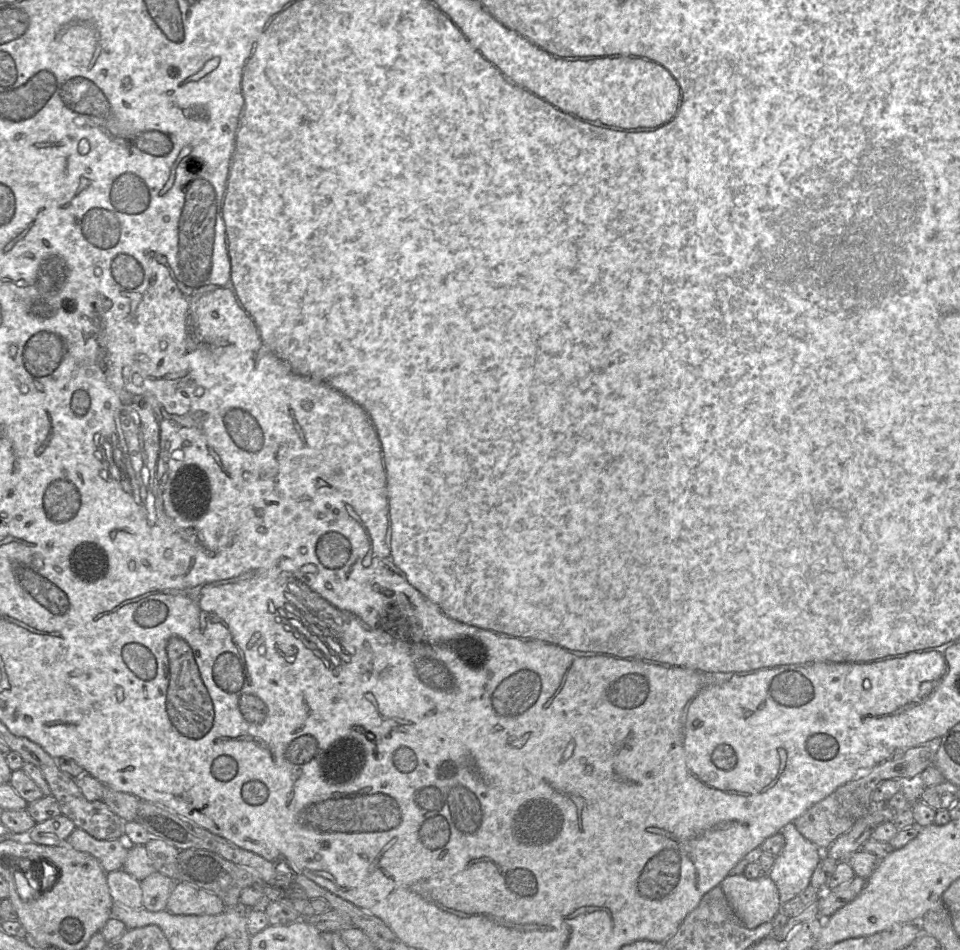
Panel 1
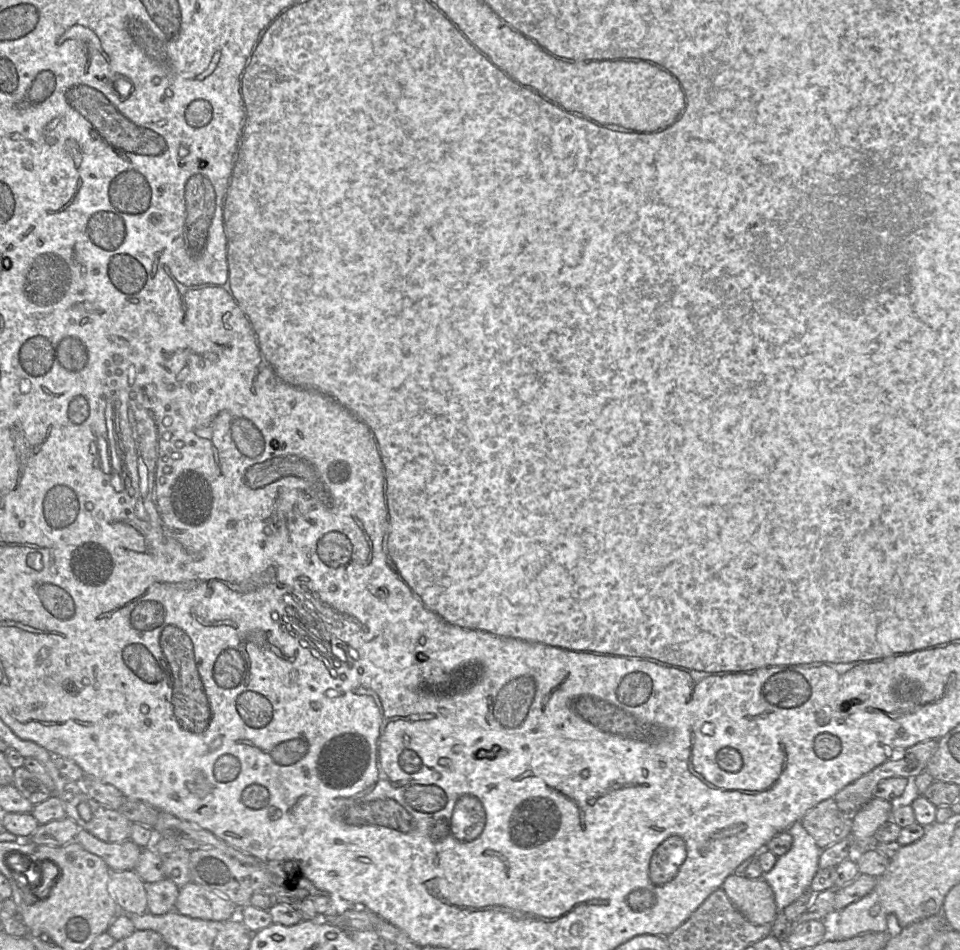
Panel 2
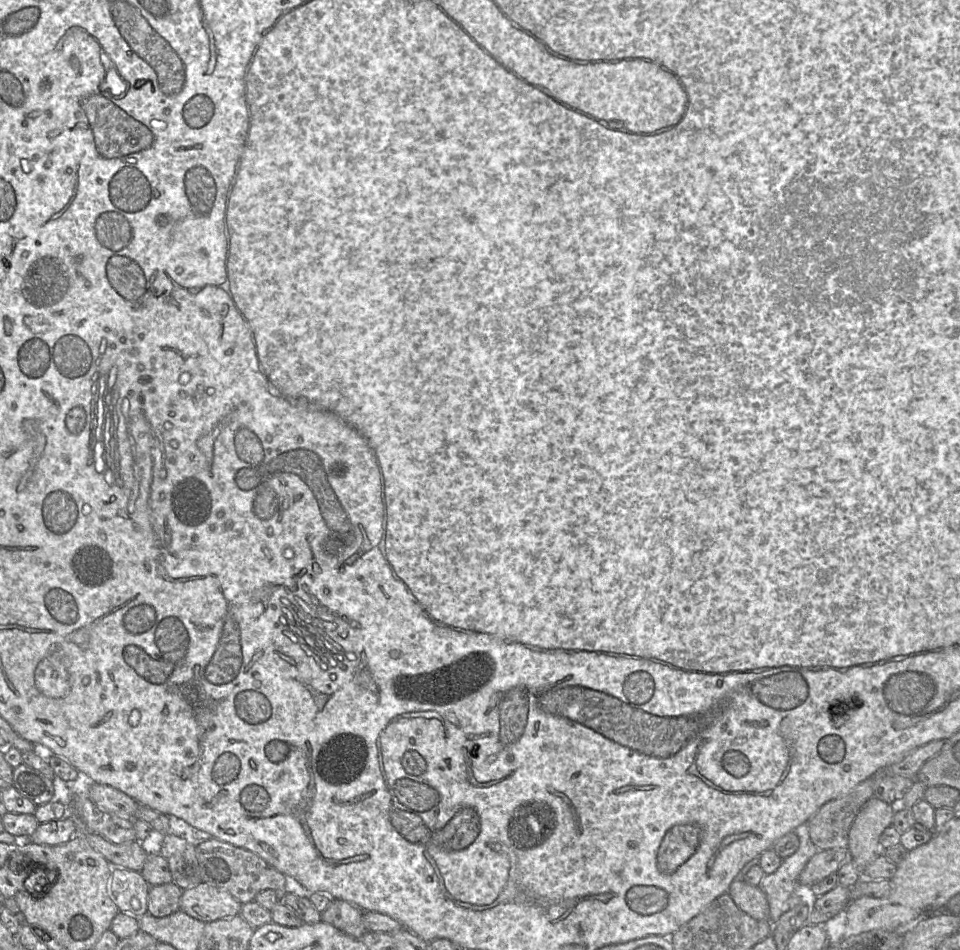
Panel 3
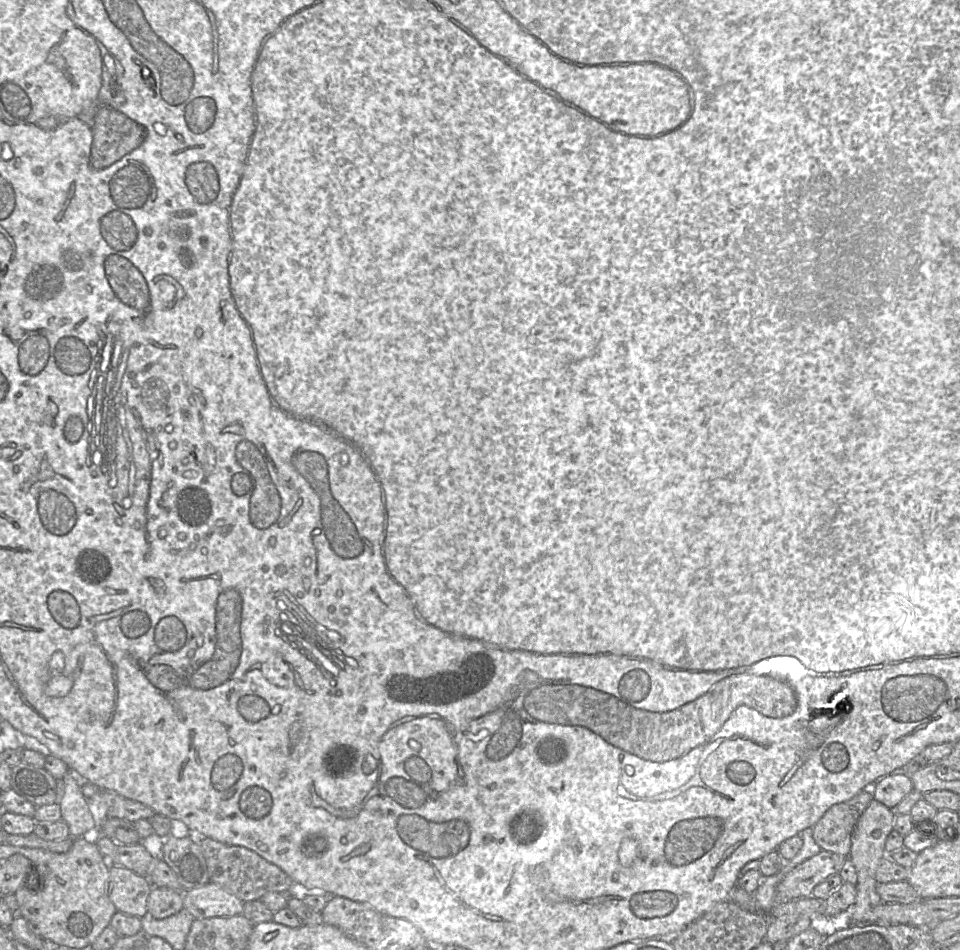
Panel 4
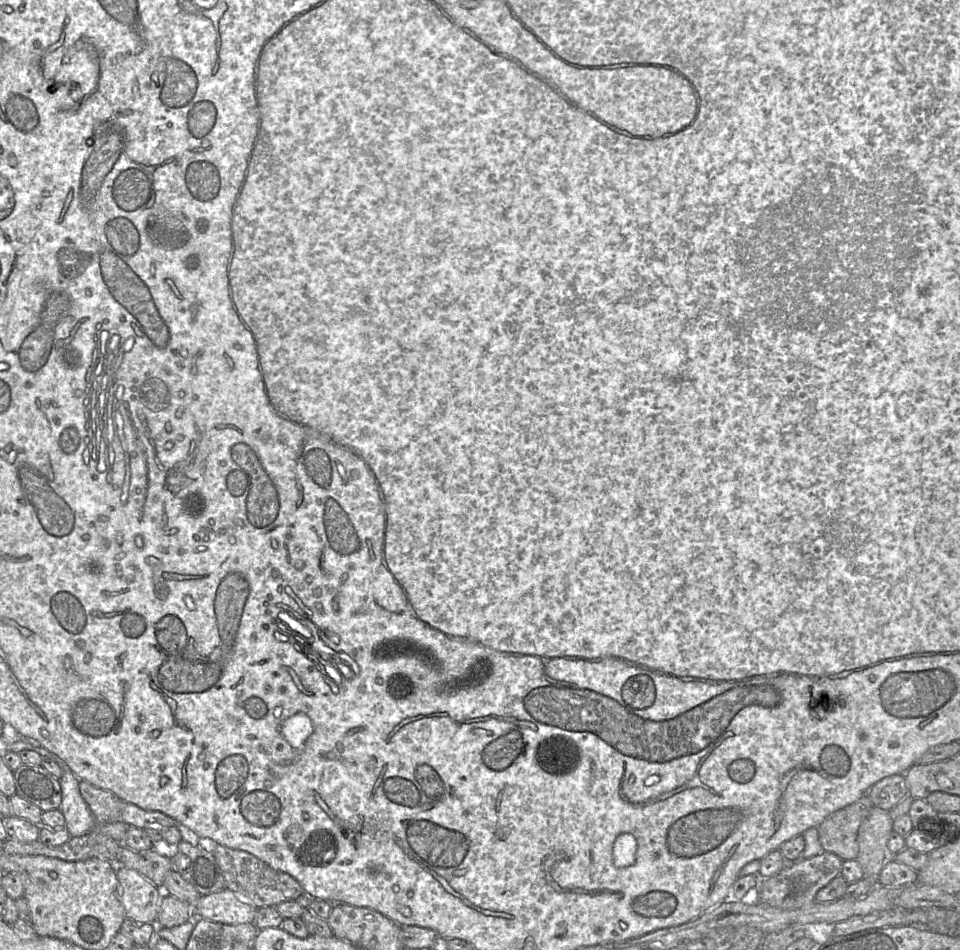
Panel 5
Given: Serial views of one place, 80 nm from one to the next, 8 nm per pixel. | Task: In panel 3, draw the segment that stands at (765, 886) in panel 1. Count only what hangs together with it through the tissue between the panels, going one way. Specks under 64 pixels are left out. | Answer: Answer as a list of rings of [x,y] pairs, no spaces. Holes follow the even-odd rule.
[[[735,879],[729,887],[728,894],[735,904],[756,920],[769,919],[769,905],[766,894],[759,886]]]

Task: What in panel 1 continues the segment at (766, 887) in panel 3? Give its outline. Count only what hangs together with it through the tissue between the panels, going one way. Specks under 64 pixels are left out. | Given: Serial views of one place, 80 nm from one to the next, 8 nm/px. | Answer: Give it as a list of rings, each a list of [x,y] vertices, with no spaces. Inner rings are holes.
[[[794,822],[786,824],[781,833],[785,838],[785,845],[775,857],[767,875],[777,886],[782,909],[782,904],[800,894],[810,884],[823,850],[806,839]]]

